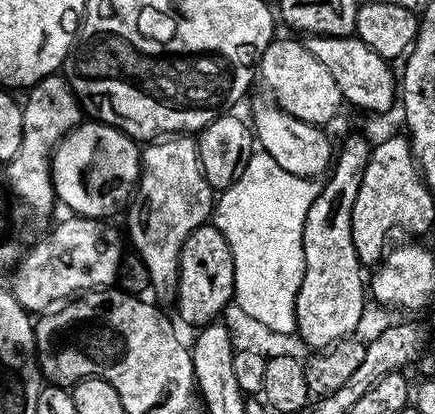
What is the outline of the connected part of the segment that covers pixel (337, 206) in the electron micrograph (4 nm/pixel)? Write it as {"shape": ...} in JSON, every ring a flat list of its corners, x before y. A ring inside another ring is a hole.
{"shape":[[349,136,342,144,331,165,326,184,322,183,317,190,311,210,303,222,303,282,297,291,295,314,297,315,296,335,305,339,309,350,332,348,338,340,354,335,365,316,365,296,367,300,367,276,364,276,363,265,359,254,355,254,355,238,351,238,351,210,355,210,355,197,359,195,359,182,363,182,363,170,367,170,369,156,373,153,373,144,365,136]]}

